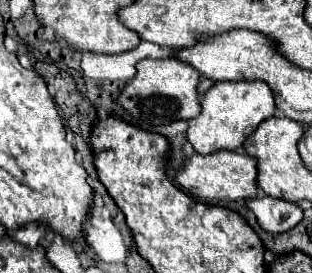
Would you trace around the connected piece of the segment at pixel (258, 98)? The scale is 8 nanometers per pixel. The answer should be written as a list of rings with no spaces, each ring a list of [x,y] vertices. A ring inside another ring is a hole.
[[[222,81],[222,83],[216,83],[214,87],[210,87],[206,91],[206,95],[202,97],[202,113],[188,121],[188,141],[192,143],[196,153],[200,153],[200,155],[216,153],[216,151],[222,151],[222,149],[236,151],[256,131],[256,127],[264,119],[274,117],[274,113],[276,113],[274,95],[264,81]]]

